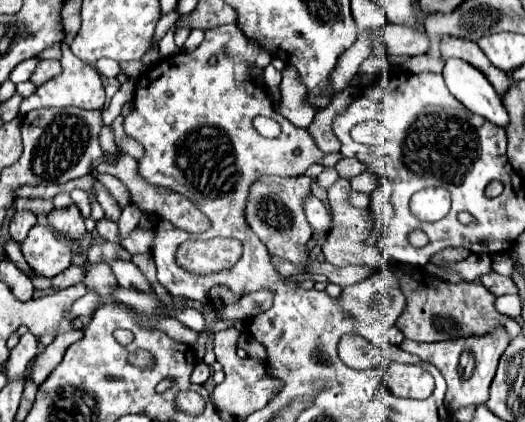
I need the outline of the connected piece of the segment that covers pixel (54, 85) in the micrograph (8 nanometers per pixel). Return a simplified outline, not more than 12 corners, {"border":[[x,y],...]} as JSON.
{"border":[[61,41],[62,73],[24,99],[18,116],[42,107],[102,109],[98,71]]}

